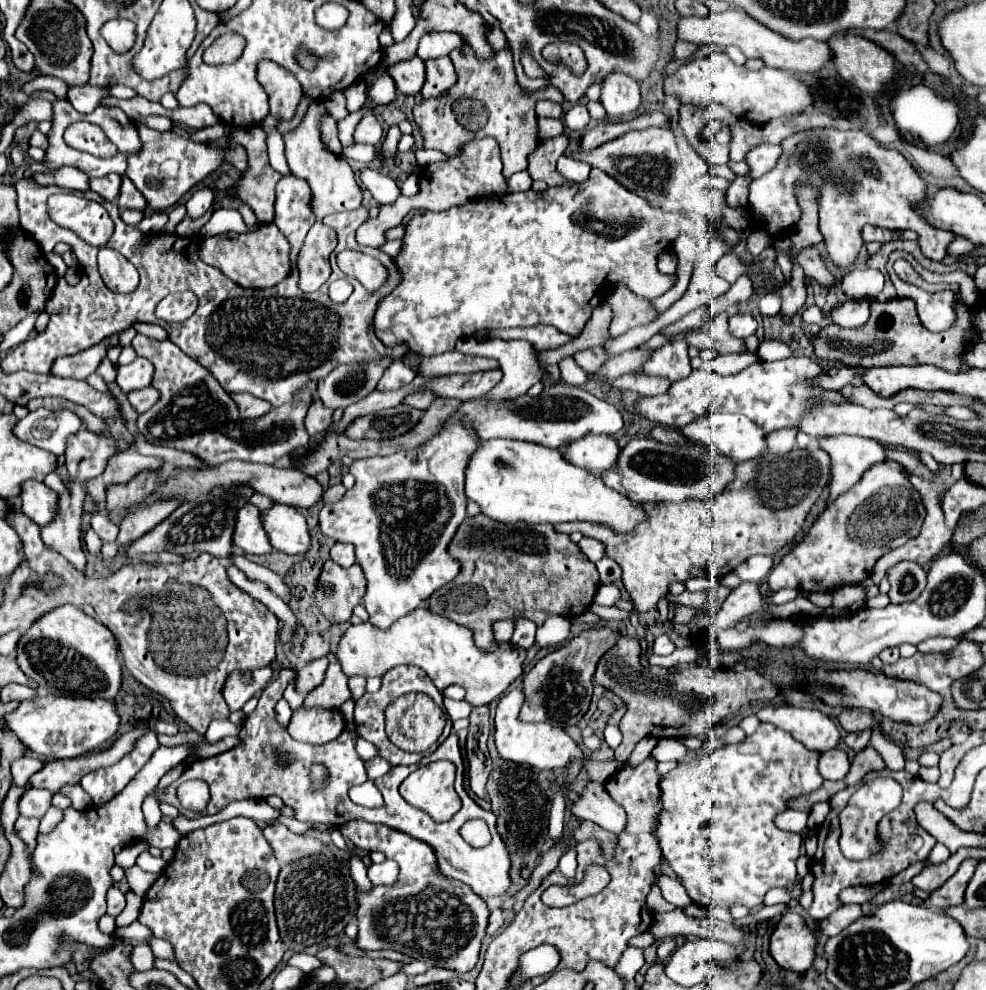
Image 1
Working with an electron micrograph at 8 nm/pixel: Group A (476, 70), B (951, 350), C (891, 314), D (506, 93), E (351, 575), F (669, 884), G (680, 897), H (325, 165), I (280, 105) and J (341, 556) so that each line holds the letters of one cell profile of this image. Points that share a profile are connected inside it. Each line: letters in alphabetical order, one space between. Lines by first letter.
A D
B C
E
F G
H
I
J

